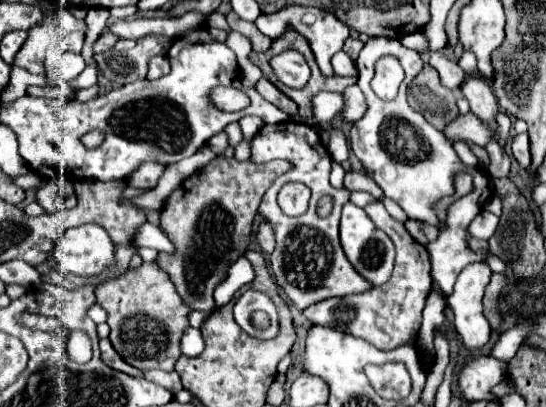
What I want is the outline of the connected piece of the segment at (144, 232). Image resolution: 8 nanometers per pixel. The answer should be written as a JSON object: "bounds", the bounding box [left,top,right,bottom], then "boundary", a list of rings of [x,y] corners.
{"bounds":[132,223,174,253],"boundary":[[[142,223],[134,237],[132,237],[132,243],[136,247],[152,247],[152,249],[158,249],[158,251],[168,251],[172,253],[174,251],[174,245],[170,243],[170,239],[164,235],[164,231],[152,223]]]}

